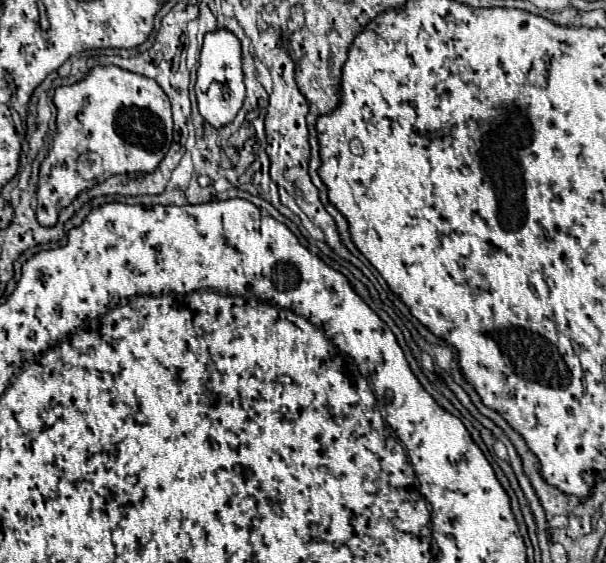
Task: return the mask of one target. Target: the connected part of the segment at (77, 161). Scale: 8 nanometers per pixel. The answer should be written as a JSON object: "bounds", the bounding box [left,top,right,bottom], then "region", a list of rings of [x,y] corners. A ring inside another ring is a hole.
{"bounds":[37,65,173,227],"region":[[[97,65],[81,81],[57,87],[53,95],[57,107],[57,131],[53,143],[39,167],[37,183],[37,221],[43,227],[53,227],[57,215],[67,207],[83,189],[103,183],[117,173],[151,173],[157,169],[159,161],[165,157],[173,141],[173,119],[171,103],[157,81],[125,71],[117,65]]]}

